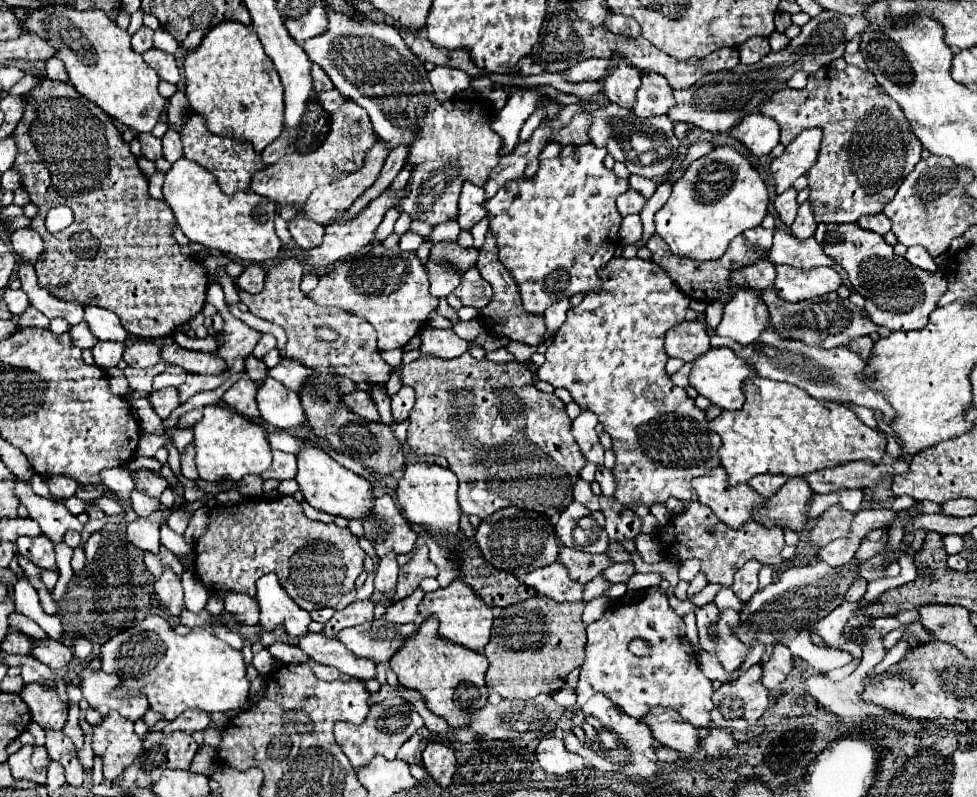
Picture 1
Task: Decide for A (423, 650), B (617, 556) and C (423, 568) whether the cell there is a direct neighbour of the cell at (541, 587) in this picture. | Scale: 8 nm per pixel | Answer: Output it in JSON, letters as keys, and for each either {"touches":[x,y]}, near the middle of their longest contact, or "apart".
{"A":"apart","B":"apart","C":"apart"}

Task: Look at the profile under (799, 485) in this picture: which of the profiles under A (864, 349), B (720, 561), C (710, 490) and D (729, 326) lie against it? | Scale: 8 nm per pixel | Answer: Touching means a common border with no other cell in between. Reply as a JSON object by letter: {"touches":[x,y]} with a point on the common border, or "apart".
{"A":"apart","B":{"touches":[767,526]},"C":{"touches":[759,508]},"D":"apart"}

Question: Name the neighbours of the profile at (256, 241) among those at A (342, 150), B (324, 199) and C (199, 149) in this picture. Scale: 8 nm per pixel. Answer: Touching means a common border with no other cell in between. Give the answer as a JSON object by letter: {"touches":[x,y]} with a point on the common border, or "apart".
{"A":{"touches":[264,196]},"B":"apart","C":{"touches":[214,176]}}

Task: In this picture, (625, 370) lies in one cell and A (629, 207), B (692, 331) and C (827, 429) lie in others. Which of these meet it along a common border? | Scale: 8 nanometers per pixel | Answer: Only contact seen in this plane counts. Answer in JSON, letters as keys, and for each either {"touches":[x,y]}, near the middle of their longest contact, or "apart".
{"A":"apart","B":{"touches":[665,336]},"C":{"touches":[721,441]}}

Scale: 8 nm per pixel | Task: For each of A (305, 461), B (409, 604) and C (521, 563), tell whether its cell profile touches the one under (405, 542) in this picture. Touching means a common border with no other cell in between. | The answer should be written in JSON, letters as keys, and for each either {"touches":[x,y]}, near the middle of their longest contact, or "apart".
{"A":{"touches":[372,508]},"B":"apart","C":"apart"}

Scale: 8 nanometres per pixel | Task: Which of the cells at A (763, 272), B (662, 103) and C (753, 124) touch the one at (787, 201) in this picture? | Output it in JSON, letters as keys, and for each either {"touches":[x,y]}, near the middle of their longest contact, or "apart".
{"A":"apart","B":"apart","C":"apart"}

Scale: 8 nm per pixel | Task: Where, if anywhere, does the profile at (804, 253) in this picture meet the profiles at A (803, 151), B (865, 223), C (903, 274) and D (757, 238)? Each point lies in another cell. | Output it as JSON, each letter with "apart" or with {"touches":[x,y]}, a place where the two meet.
{"A":"apart","B":"apart","C":{"touches":[823,250]},"D":{"touches":[772,240]}}

